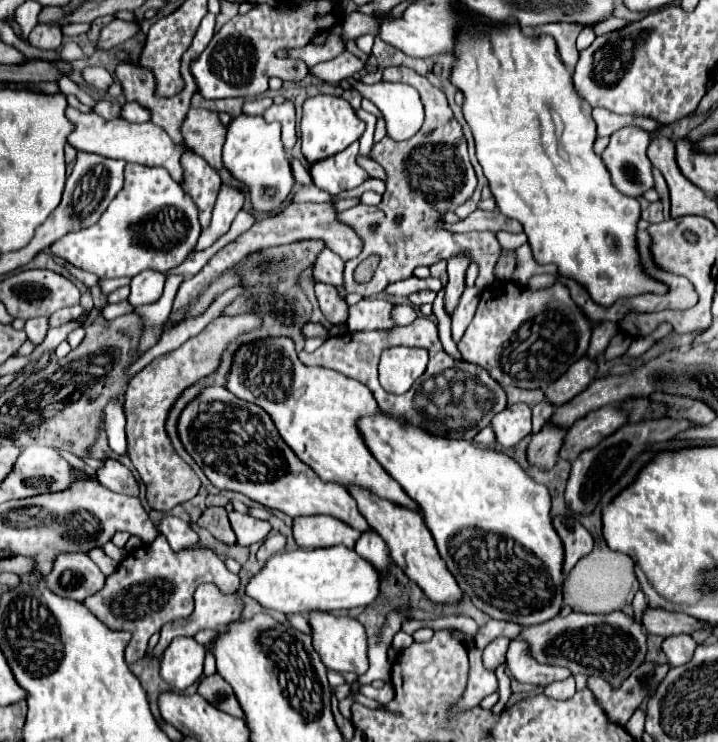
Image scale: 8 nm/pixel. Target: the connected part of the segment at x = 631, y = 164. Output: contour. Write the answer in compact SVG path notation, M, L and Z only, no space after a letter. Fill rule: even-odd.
M619 130L619 134L611 136L609 146L601 154L613 186L625 196L639 198L655 188L653 166L645 154L647 142L649 134L643 134L643 130Z

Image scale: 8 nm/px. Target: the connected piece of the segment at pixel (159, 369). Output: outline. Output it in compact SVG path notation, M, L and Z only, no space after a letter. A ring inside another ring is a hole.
M241 314L235 318L227 318L227 316L215 318L201 334L189 338L177 350L155 358L149 366L145 366L141 372L137 372L129 380L125 390L127 454L147 486L147 500L153 510L169 512L173 506L191 500L201 486L195 472L177 456L165 432L165 420L167 420L169 408L187 386L195 384L199 378L217 370L221 352L233 338L237 338L239 334L247 330L255 330L259 324L261 320L257 314Z

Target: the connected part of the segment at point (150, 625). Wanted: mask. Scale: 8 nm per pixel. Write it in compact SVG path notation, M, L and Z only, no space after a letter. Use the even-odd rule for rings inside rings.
M159 536L151 546L139 546L127 554L119 568L107 576L105 588L83 602L103 624L127 630L133 634L127 644L127 662L133 664L147 654L149 638L161 630L163 624L189 616L193 592L199 584L213 582L223 592L239 588L239 576L229 572L225 562L211 550L181 550L173 552L165 536Z

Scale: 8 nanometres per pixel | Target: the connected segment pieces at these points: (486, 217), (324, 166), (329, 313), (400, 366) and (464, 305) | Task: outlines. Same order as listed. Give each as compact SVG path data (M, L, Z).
M475 210L473 214L469 214L467 218L455 222L455 224L441 222L439 226L443 226L443 230L449 230L449 232L473 232L473 230L491 230L491 232L507 230L507 232L523 232L523 226L521 226L517 220L509 220L509 218L503 216L499 210L493 210L493 212Z
M359 141L353 142L343 154L337 154L335 158L325 158L323 162L311 166L313 184L329 192L331 196L361 186L371 176L357 164L358 153Z
M315 284L315 294L319 300L319 306L325 314L325 318L331 324L345 324L349 318L349 304L345 302L345 298L339 296L339 292L333 286L327 284Z
M391 346L383 350L379 364L379 382L391 394L405 394L427 368L427 350Z
M467 288L461 296L459 306L455 308L455 318L451 318L451 332L455 343L459 342L469 322L473 320L477 304L479 304L479 288Z

